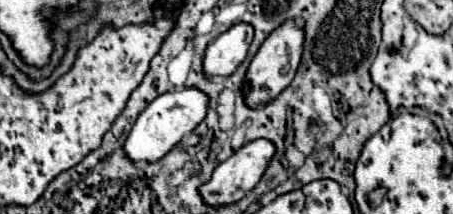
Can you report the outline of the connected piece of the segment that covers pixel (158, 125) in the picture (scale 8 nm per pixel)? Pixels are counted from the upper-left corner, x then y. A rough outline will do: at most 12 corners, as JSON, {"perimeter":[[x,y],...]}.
{"perimeter":[[198,89],[158,95],[136,119],[124,151],[162,159],[206,117]]}

